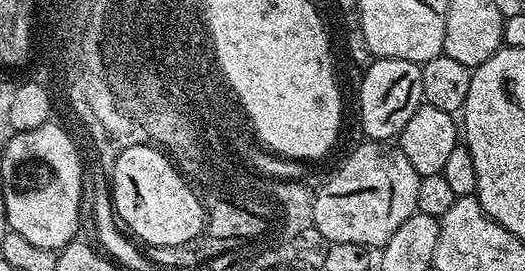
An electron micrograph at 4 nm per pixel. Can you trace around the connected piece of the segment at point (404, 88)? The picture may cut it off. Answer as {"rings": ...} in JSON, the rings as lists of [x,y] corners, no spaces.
{"rings":[[[379,57],[360,74],[361,90],[357,93],[357,105],[361,108],[361,129],[373,143],[392,142],[415,115],[423,103],[423,75],[421,65],[407,59]]]}

